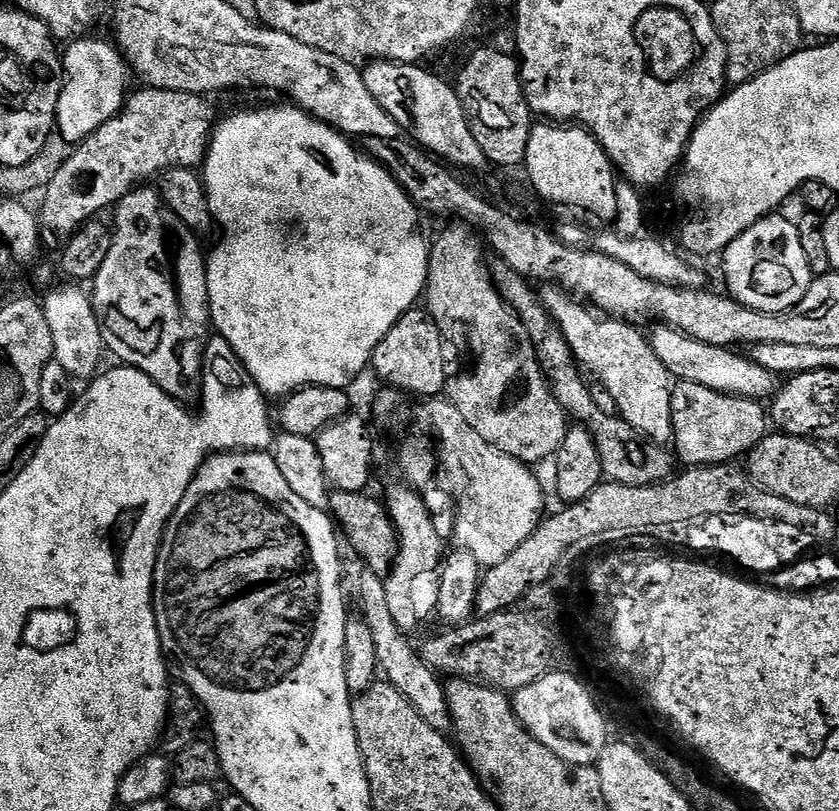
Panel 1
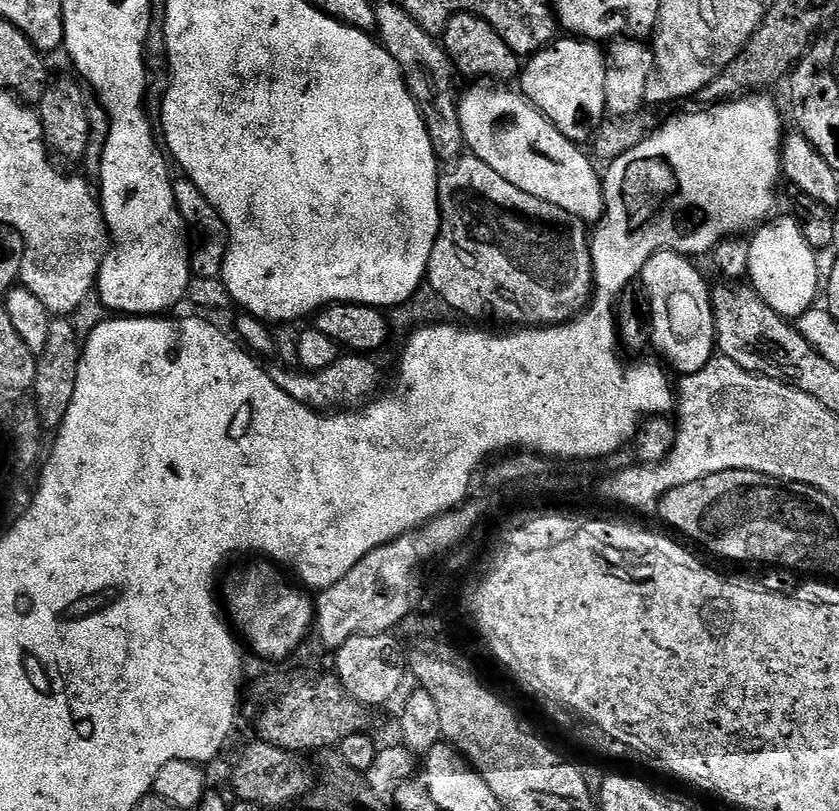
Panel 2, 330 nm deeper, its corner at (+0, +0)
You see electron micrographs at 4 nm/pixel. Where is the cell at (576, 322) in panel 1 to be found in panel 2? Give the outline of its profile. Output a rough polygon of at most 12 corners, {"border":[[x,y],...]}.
{"border":[[471,154],[440,177],[426,284],[453,313],[559,324],[589,237]]}

